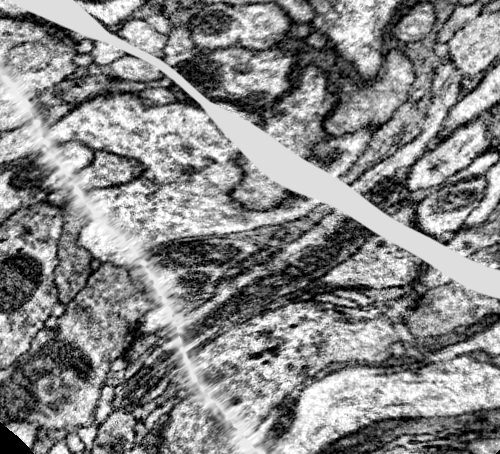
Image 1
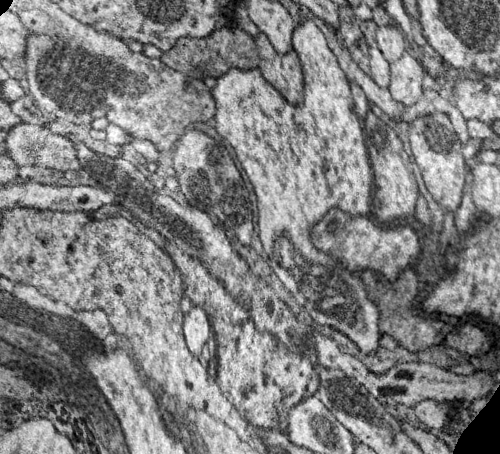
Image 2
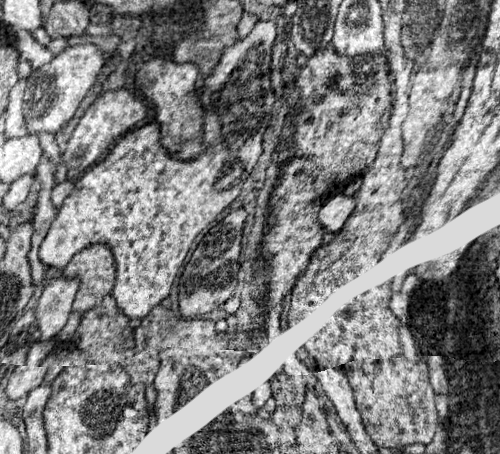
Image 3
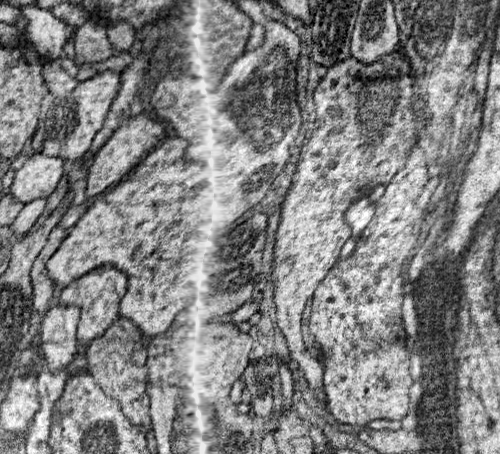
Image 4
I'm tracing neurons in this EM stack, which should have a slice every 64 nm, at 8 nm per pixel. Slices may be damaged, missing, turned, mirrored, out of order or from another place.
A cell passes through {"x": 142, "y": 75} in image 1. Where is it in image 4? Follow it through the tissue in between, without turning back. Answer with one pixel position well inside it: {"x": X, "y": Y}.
{"x": 26, "y": 219}

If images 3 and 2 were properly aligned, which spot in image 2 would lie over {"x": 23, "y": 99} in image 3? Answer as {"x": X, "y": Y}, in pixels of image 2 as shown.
{"x": 446, "y": 115}

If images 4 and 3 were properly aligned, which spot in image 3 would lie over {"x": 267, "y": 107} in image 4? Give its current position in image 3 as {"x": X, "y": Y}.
{"x": 245, "y": 97}

